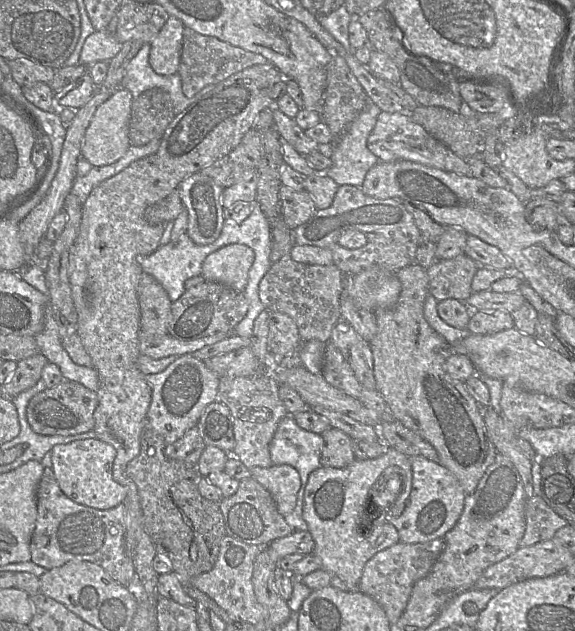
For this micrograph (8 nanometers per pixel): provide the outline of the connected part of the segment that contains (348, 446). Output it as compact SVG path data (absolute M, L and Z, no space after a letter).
M330 428L321 436L323 438L320 456L321 466L345 468L356 459L352 449L352 439L343 431Z

